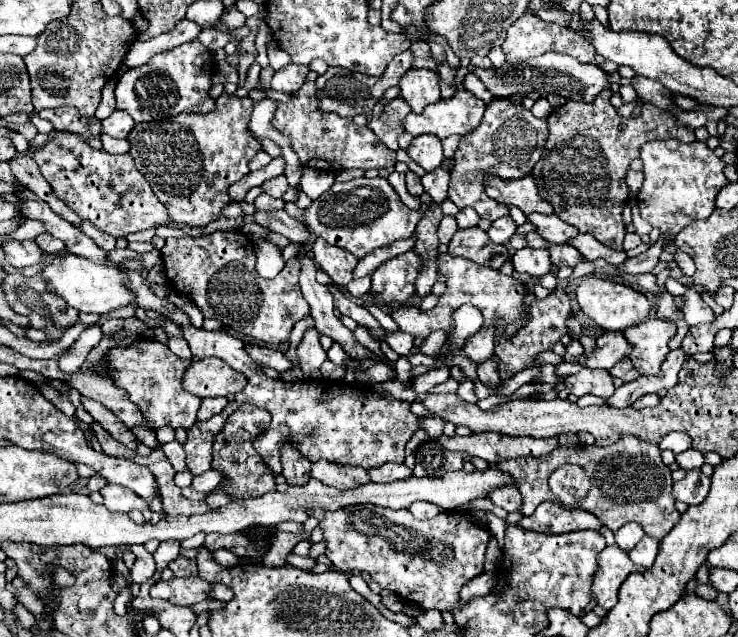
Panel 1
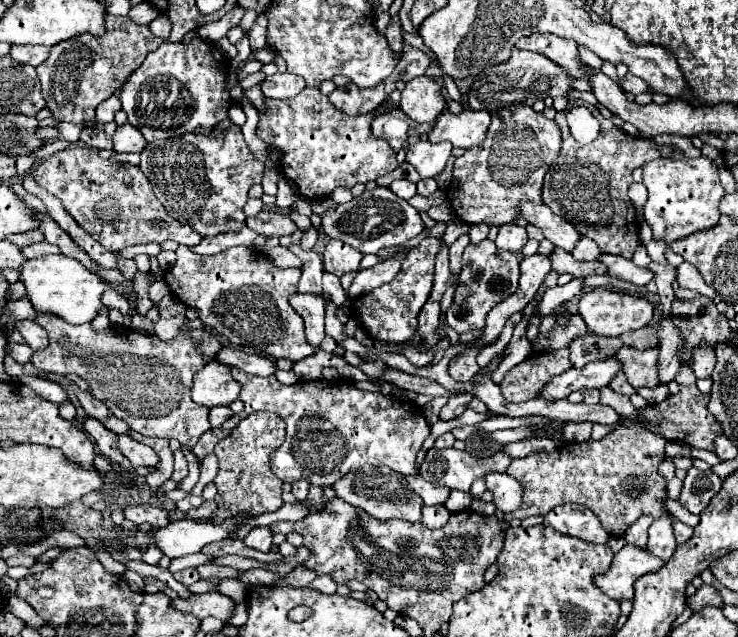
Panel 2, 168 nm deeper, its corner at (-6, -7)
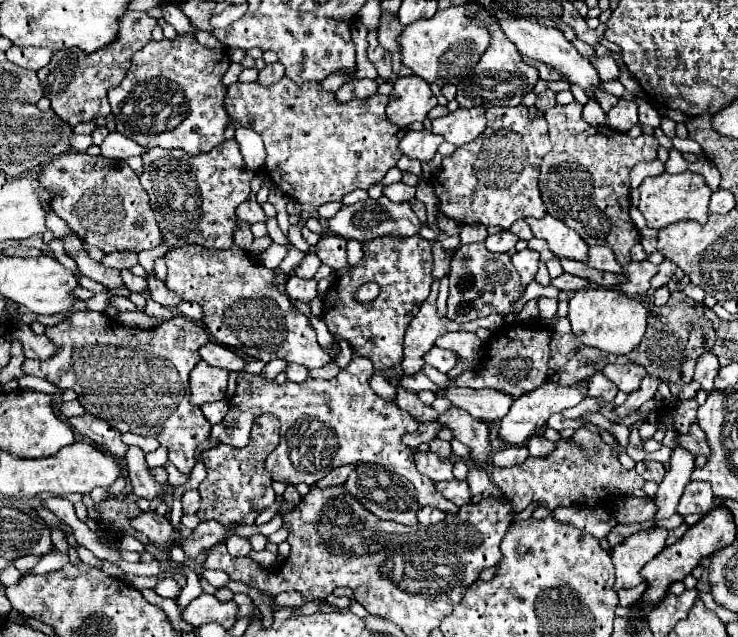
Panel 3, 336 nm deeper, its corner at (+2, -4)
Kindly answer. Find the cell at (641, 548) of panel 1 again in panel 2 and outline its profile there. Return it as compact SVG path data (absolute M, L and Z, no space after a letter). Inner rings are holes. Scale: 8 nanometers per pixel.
M659 518L651 524L649 528L649 542L647 542L647 552L661 558L661 560L669 560L675 552L675 536L673 536L673 528L671 528L671 520L667 518Z

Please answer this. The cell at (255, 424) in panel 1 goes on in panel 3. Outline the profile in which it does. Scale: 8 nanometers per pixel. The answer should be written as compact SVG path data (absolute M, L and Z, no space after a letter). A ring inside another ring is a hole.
M261 415L255 419L251 431L251 443L247 447L235 449L229 445L219 445L203 451L201 459L205 463L207 477L199 485L199 495L201 495L201 509L197 513L199 519L201 521L215 519L223 527L253 525L255 517L277 501L277 495L271 487L271 475L263 467L267 455L277 447L277 443L279 443L277 417Z

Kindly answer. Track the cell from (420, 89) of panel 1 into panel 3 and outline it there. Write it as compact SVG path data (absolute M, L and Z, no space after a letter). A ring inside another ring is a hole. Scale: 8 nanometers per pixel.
M415 75L397 77L389 95L387 119L399 127L407 127L423 121L435 105L437 97L423 79L417 79Z

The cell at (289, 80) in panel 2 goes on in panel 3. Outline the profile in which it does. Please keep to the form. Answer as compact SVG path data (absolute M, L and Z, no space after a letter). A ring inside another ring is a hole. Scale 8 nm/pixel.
M277 61L273 65L267 65L263 71L259 71L259 83L267 87L267 85L277 83L277 79L281 79L283 75L285 75L285 67Z

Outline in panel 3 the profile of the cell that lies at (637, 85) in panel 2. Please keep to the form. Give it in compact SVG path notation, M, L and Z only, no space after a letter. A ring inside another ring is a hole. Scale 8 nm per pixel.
M589 57L589 61L595 67L601 81L613 81L619 77L619 71L617 71L613 57Z

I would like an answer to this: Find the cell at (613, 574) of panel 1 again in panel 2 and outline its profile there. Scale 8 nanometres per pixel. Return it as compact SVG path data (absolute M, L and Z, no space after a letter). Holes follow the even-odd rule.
M625 544L613 558L609 570L605 574L595 576L595 584L605 590L613 600L631 600L633 598L633 582L647 574L657 572L665 562L661 558L653 558L645 554L645 548L637 548L633 544Z

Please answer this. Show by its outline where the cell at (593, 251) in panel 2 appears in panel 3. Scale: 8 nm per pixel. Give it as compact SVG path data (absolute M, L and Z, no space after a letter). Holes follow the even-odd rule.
M593 245L589 249L589 263L587 265L601 269L601 271L611 271L611 273L623 275L623 267L617 263L611 247L607 247L607 245Z

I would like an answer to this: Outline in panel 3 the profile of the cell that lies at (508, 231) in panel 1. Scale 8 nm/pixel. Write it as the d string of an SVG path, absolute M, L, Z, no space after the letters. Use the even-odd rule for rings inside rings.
M501 231L501 233L489 235L485 241L485 247L491 253L507 253L515 247L515 243L517 243L517 237L511 231Z

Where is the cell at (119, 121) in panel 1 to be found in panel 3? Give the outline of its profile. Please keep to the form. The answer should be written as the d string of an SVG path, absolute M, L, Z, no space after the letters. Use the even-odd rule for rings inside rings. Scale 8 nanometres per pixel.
M117 131L109 133L101 145L101 155L105 155L107 159L119 159L125 161L133 155L143 155L145 149L137 143L133 143L133 139L123 139L123 135L117 135Z

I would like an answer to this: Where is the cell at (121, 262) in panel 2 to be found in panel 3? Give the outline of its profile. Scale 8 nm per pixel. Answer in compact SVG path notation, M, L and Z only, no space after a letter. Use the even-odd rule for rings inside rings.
M127 269L125 271L121 271L121 277L123 277L123 283L125 283L125 287L129 289L129 291L133 291L133 293L143 293L143 291L147 291L147 283L145 283L145 279L143 277L135 277L133 273L129 273Z

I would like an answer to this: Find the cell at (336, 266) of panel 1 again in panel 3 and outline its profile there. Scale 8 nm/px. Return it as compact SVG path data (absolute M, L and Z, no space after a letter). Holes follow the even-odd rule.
M323 235L315 245L315 253L325 265L329 265L335 271L347 265L347 241L341 235Z

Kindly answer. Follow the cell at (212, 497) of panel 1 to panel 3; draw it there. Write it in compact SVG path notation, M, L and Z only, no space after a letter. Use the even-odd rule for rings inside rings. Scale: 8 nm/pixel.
M187 491L181 501L183 501L183 511L185 513L197 513L199 511L199 495L197 495L197 491Z

